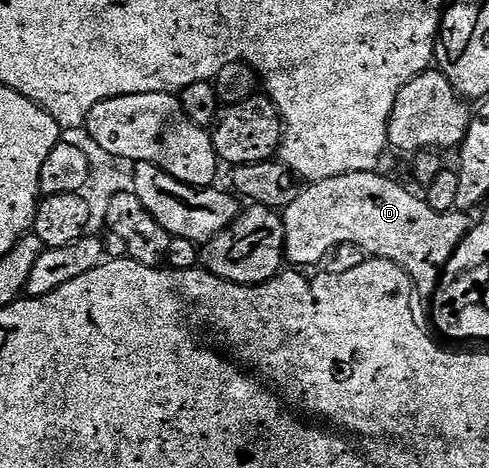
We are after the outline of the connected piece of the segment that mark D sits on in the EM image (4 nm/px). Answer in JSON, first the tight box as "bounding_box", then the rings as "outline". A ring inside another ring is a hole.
{"bounding_box":[283,171,471,299],"outline":[[[381,171],[372,173],[348,173],[347,175],[339,175],[331,179],[323,179],[315,181],[304,186],[305,190],[298,192],[293,198],[293,202],[289,204],[283,211],[285,219],[285,259],[290,266],[305,267],[301,265],[317,265],[321,260],[328,258],[343,243],[355,243],[359,247],[363,247],[366,254],[370,258],[380,259],[382,261],[394,261],[399,267],[403,267],[403,271],[413,280],[414,290],[418,294],[421,293],[426,299],[432,298],[437,291],[438,282],[442,278],[442,272],[448,262],[455,255],[457,248],[463,243],[466,236],[471,230],[471,222],[469,223],[470,214],[465,211],[454,211],[452,213],[436,213],[429,204],[426,203],[424,196],[412,193],[409,189],[404,189],[397,181],[392,181],[389,177],[384,177]]]}

